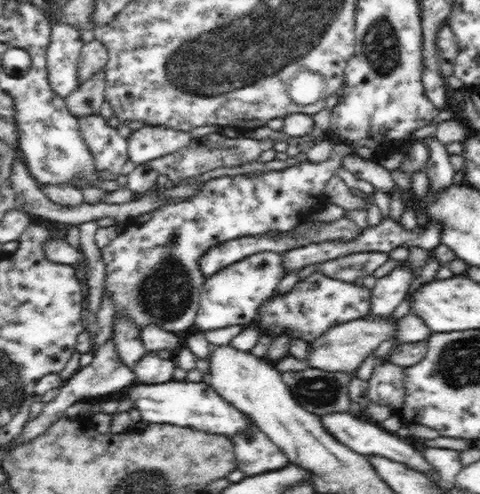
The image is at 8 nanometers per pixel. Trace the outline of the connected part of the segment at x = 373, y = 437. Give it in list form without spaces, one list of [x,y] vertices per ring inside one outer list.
[[[349,412],[328,413],[321,416],[324,428],[342,444],[351,448],[354,452],[363,455],[380,455],[390,460],[404,463],[411,469],[422,471],[426,475],[433,470],[433,466],[422,456],[422,454],[413,446],[410,440],[399,437],[397,434],[386,431],[380,423],[374,422],[369,418],[360,418]]]

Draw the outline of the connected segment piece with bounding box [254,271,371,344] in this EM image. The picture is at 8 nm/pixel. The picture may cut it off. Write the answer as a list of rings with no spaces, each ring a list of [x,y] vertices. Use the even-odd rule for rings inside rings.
[[[315,271],[282,296],[268,296],[261,302],[255,314],[254,323],[259,324],[262,332],[273,336],[289,332],[294,340],[301,338],[312,343],[330,328],[351,320],[359,319],[370,313],[370,290],[358,284],[348,284],[323,272]]]

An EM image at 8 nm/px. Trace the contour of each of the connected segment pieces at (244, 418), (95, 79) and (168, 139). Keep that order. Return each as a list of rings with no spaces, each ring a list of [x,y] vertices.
[[[164,381],[160,384],[134,384],[123,392],[118,400],[129,398],[146,424],[175,424],[190,427],[214,435],[227,437],[244,435],[252,426],[252,420],[246,413],[236,409],[232,403],[224,400],[208,382],[200,381]]]
[[[100,70],[89,81],[82,82],[74,92],[68,93],[63,99],[66,101],[68,110],[77,118],[96,115],[99,114],[100,106],[105,101],[104,87],[104,70]]]
[[[146,124],[126,136],[128,157],[136,165],[168,156],[193,140],[190,131]]]

